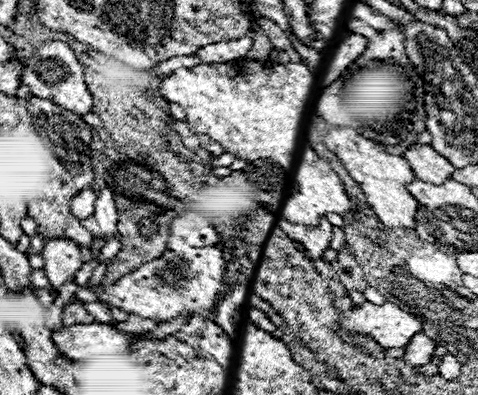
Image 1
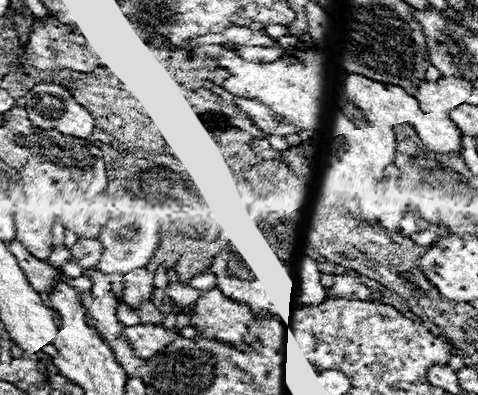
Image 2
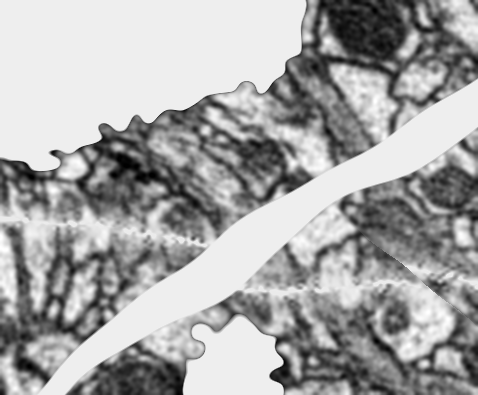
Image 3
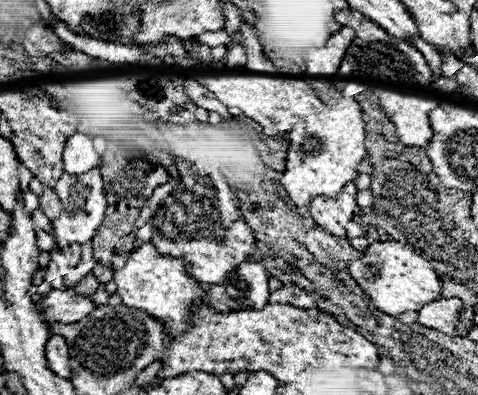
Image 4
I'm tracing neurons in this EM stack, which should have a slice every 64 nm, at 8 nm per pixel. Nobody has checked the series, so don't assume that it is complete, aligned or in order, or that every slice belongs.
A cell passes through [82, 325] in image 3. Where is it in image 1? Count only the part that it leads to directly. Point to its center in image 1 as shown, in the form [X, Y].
[76, 316]

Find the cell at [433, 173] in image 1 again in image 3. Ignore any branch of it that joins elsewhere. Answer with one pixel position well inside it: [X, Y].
[421, 79]

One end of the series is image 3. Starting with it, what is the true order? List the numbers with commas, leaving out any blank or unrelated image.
3, 4, 2, 1

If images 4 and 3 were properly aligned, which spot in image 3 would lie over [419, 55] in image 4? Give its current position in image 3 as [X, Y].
[403, 0]

